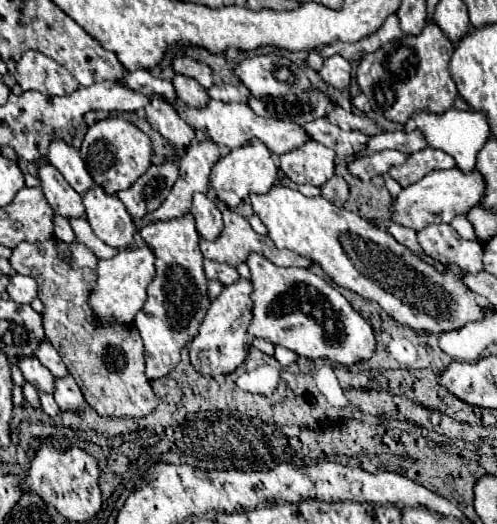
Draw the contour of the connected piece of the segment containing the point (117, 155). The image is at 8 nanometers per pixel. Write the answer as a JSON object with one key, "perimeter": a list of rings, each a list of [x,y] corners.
{"perimeter":[[[107,117],[91,125],[85,133],[81,145],[81,157],[95,183],[105,185],[107,193],[117,193],[129,189],[151,165],[151,139],[137,129],[131,121],[121,117]]]}

